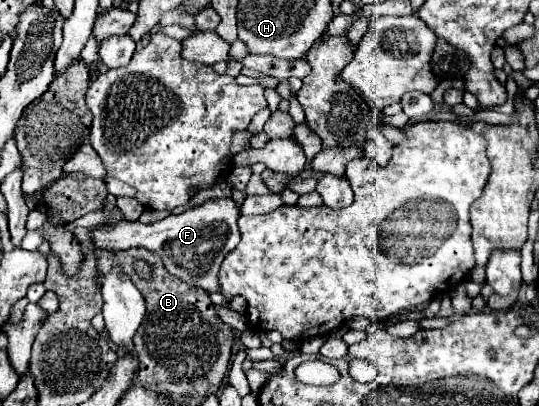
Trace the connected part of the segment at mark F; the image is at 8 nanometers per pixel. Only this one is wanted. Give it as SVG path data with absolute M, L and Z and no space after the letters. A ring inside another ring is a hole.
M214 199L206 201L194 209L184 211L182 215L168 215L162 221L144 225L140 221L128 223L120 221L114 225L98 225L94 235L94 245L108 251L120 251L130 247L146 247L154 253L158 253L166 265L166 269L188 283L194 283L206 291L220 291L218 289L218 267L224 261L224 257L240 243L240 231L238 231L238 217L240 217L240 205L234 199Z

